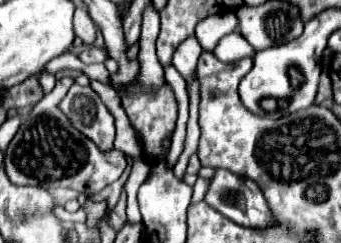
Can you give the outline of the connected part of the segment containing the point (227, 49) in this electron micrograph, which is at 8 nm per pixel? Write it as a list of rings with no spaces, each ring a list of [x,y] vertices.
[[[237,30],[231,32],[229,36],[223,36],[211,52],[217,60],[221,60],[225,64],[233,64],[233,62],[241,60],[241,56],[253,56],[255,54],[251,44]]]

